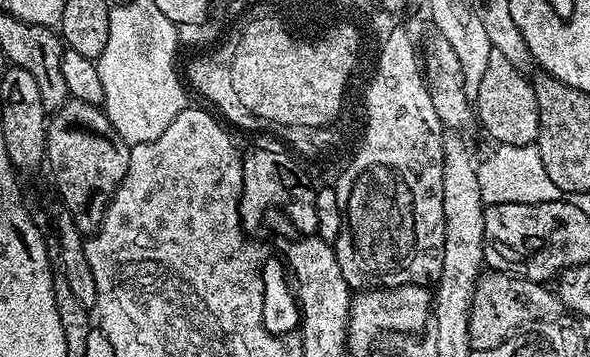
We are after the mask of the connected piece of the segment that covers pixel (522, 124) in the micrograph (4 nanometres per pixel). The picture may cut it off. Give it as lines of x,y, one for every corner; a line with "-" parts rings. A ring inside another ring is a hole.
491,50
488,54
488,67
484,69
484,79
476,97
476,120
495,145
524,146
534,144
540,130
540,114
534,93
534,85
525,80
523,71
512,66
504,54

